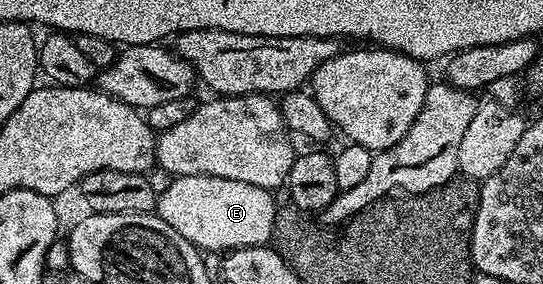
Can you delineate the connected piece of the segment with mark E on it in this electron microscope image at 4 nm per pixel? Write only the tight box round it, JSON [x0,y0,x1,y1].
[156,175,274,253]

